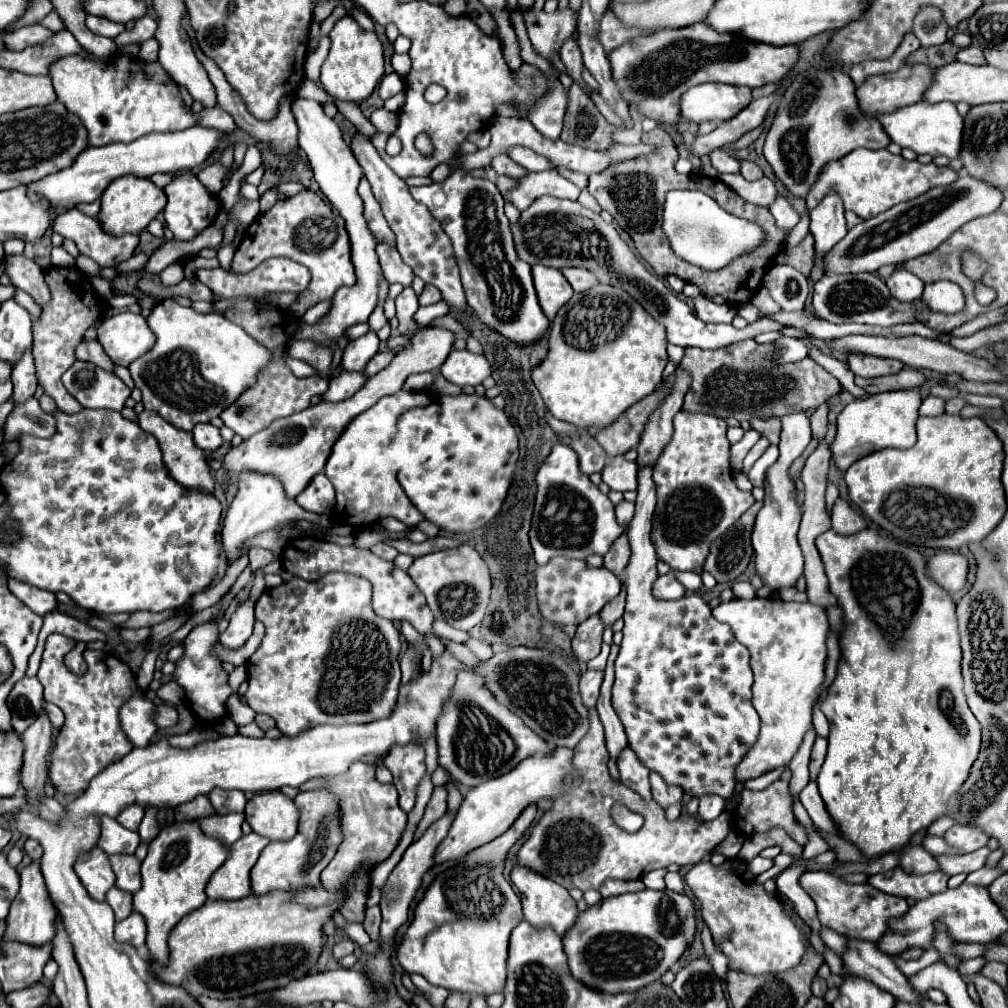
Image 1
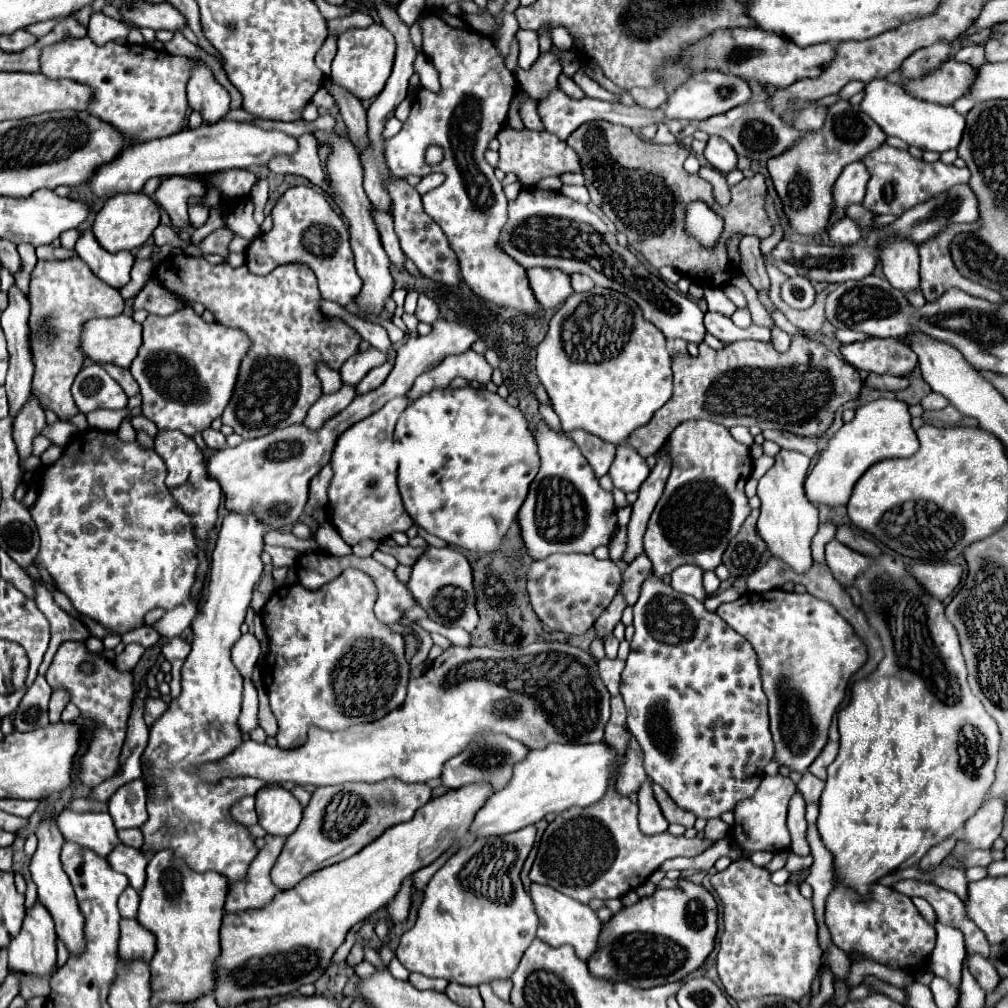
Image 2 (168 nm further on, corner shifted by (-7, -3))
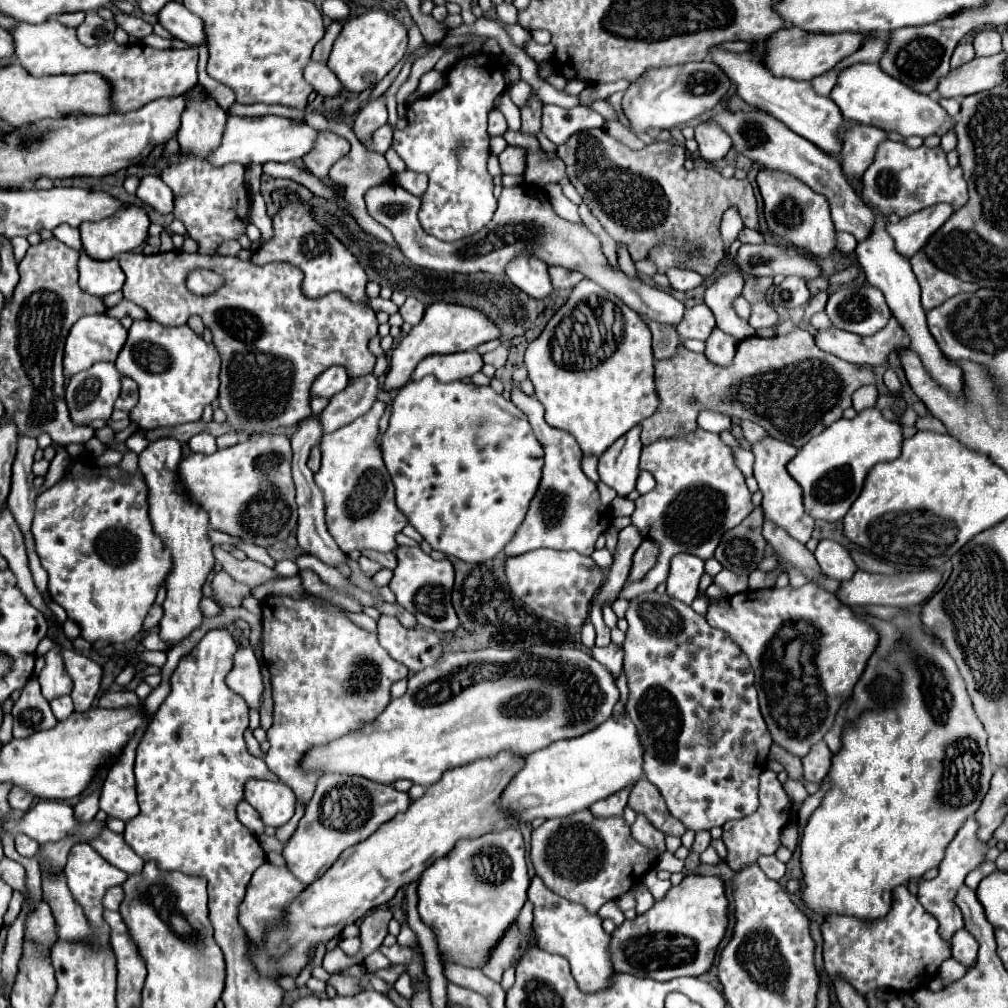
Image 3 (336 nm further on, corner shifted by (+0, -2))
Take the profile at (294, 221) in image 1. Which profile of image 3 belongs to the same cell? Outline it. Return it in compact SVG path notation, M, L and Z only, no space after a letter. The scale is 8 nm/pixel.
M292 203L284 209L278 211L278 215L272 219L274 221L274 237L264 243L252 257L254 263L264 265L272 261L288 261L296 265L302 273L302 293L310 299L324 297L332 291L338 291L346 295L350 301L356 303L366 303L366 273L362 271L358 259L346 251L346 247L324 227L320 227L314 217L308 211L310 207L302 203Z

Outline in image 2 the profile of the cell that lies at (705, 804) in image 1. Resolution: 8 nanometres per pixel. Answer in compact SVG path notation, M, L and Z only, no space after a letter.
M713 818L713 820L707 820L707 826L705 826L705 838L711 838L711 840L721 840L729 834L729 826L721 820L721 818Z

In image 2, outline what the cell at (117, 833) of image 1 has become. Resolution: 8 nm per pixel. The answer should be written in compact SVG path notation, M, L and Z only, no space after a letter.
M61 810L57 816L57 826L67 840L89 848L99 856L109 856L109 852L121 842L109 812L79 814Z

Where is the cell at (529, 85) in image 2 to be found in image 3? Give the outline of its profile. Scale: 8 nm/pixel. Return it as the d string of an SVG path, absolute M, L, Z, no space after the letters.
M532 95L528 105L522 107L522 133L528 133L528 135L536 135L540 131L540 119L542 119L542 101Z

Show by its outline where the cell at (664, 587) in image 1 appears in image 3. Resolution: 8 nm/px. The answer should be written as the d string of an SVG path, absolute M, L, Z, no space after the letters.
M676 555L670 561L668 571L668 595L674 599L680 599L682 603L690 605L698 595L698 581L704 573L704 561L696 555Z

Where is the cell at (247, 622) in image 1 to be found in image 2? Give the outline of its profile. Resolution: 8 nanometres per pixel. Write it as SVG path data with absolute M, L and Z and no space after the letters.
M243 634L233 644L231 658L233 658L233 664L237 666L237 670L241 672L241 676L251 678L251 672L253 672L253 666L257 662L257 658L259 658L259 652L261 652L259 640L253 634Z

